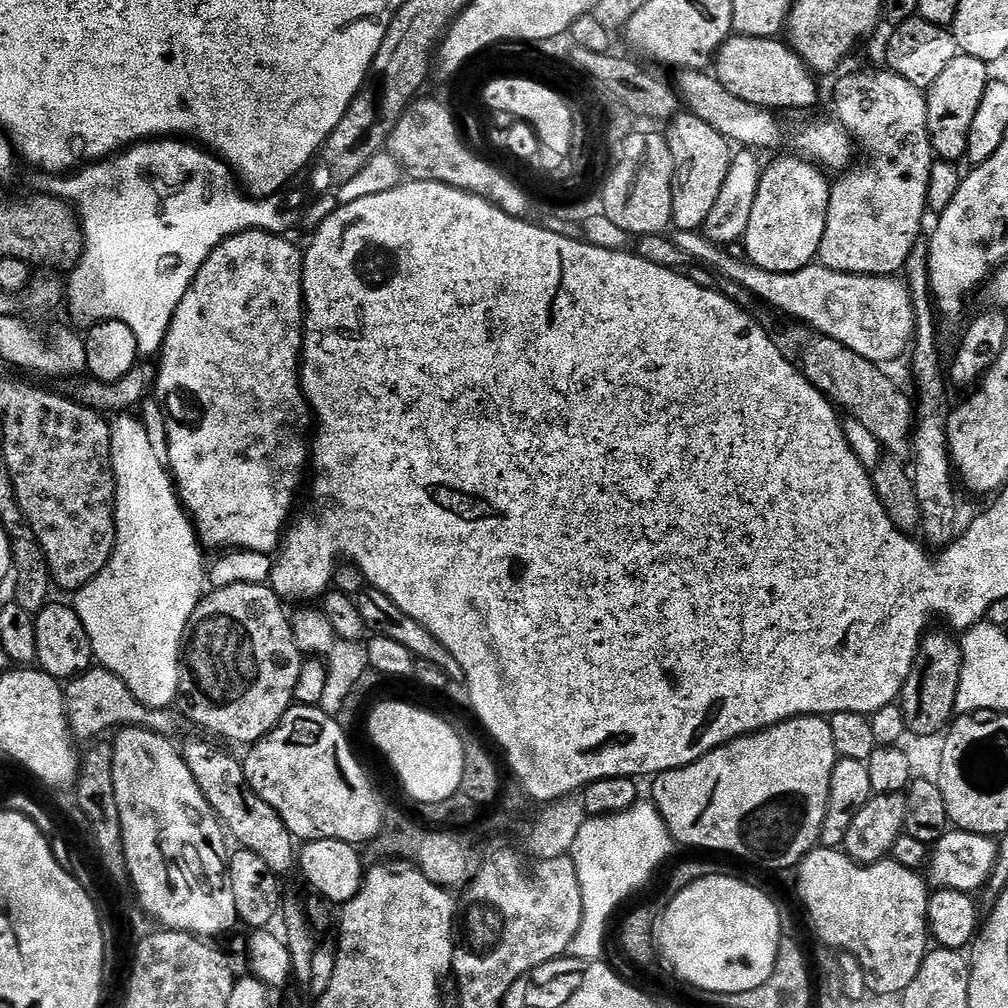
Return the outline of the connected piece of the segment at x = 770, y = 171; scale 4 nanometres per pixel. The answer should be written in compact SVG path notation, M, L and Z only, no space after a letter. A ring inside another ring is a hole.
M791 155L761 171L749 226L742 239L747 259L770 272L798 271L812 264L819 257L822 234L826 230L832 193L829 177L817 165L799 155Z

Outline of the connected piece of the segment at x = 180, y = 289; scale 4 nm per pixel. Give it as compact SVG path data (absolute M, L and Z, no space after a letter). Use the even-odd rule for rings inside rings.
M153 138L139 144L133 144L103 160L89 162L67 174L61 175L54 188L55 195L76 209L80 217L80 226L84 229L84 253L80 261L71 269L68 280L68 312L72 315L71 323L91 326L99 324L101 320L122 322L126 326L137 330L143 328L160 328L167 330L174 318L174 310L178 310L178 302L182 302L182 294L194 282L198 270L202 270L202 262L210 258L212 251L223 240L239 232L253 230L268 230L273 227L272 219L276 216L273 201L268 198L253 198L247 195L238 183L237 173L233 172L215 152L201 146L196 142L189 142L184 138Z

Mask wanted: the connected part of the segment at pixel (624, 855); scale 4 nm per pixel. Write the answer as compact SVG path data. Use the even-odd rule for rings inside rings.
M637 802L618 813L588 816L578 830L571 850L572 861L582 890L584 917L570 952L577 960L599 960L604 952L604 931L608 919L627 896L632 896L671 854L674 841L666 822L651 802Z

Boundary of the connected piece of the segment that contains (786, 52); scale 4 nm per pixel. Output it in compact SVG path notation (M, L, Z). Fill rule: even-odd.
M729 36L714 57L714 75L730 94L759 108L812 108L816 104L817 77L804 59L780 38Z

